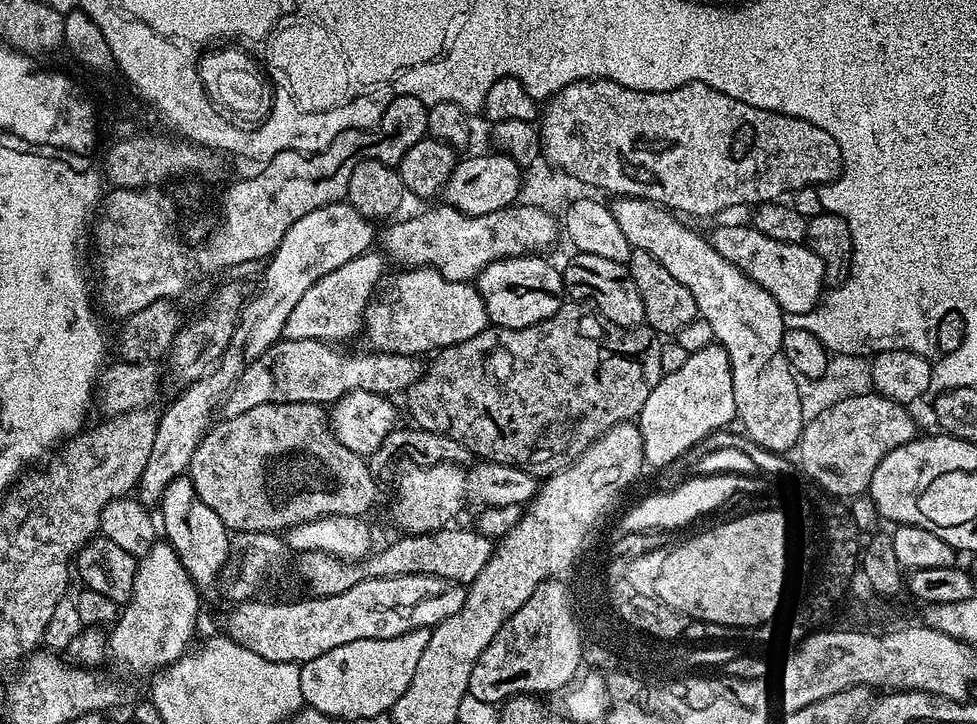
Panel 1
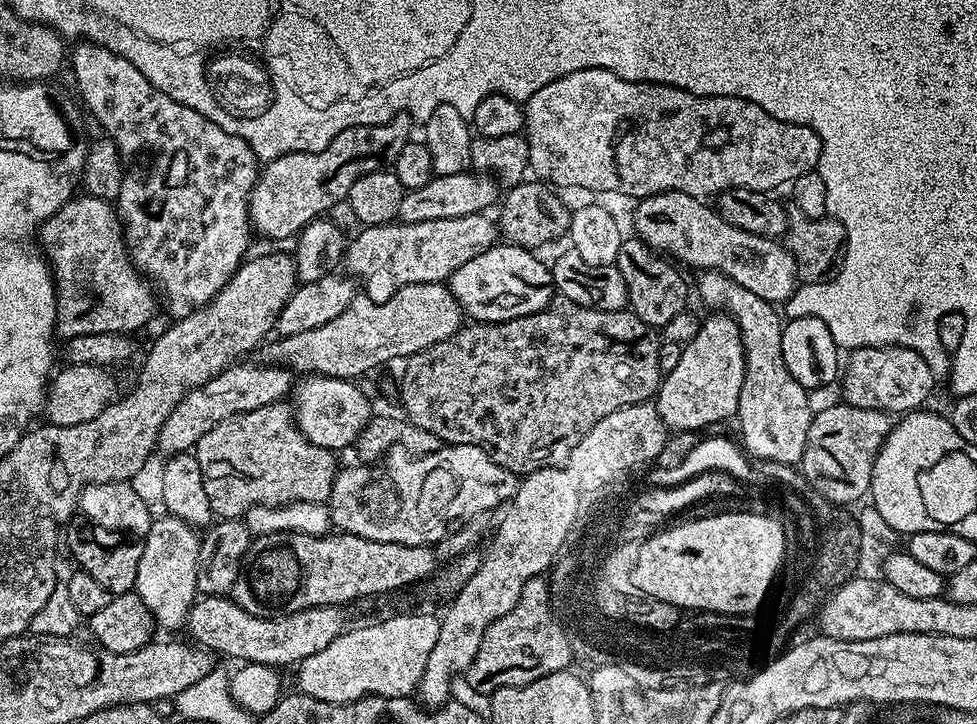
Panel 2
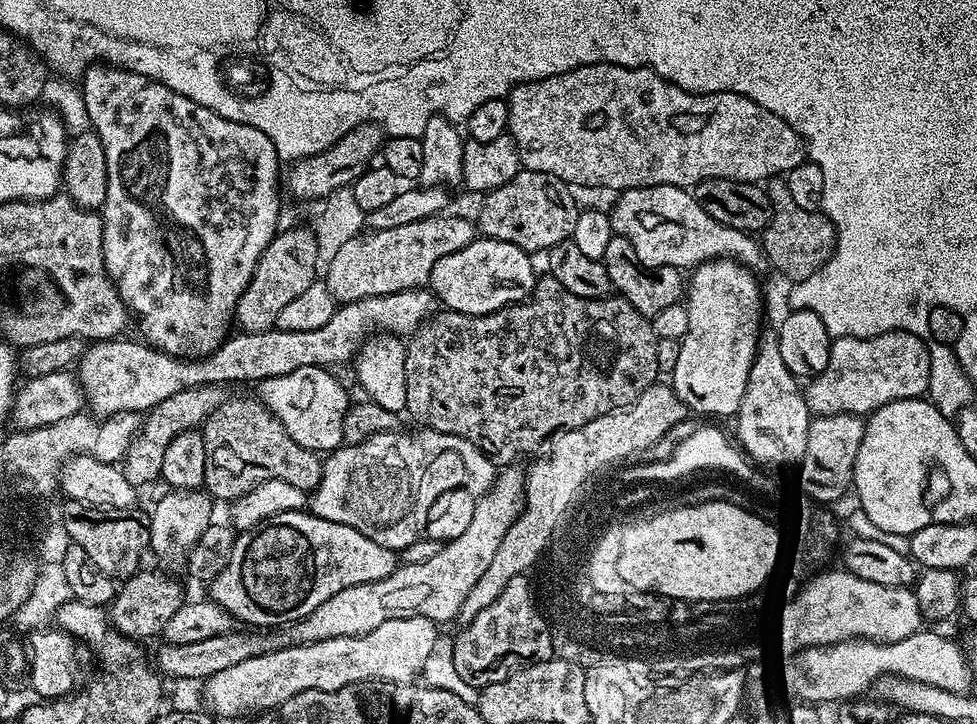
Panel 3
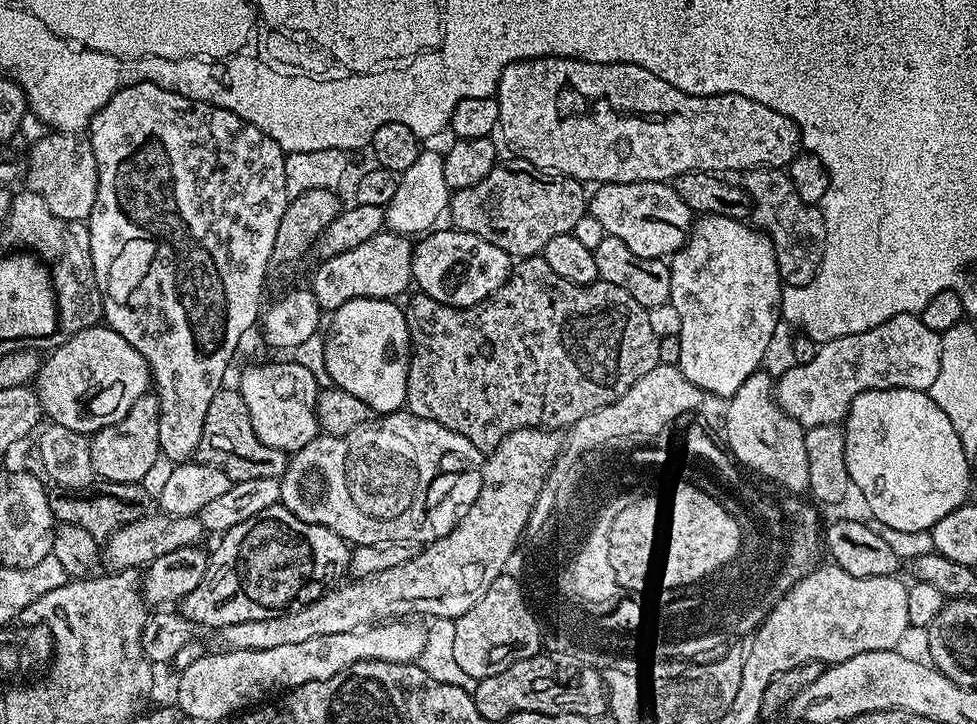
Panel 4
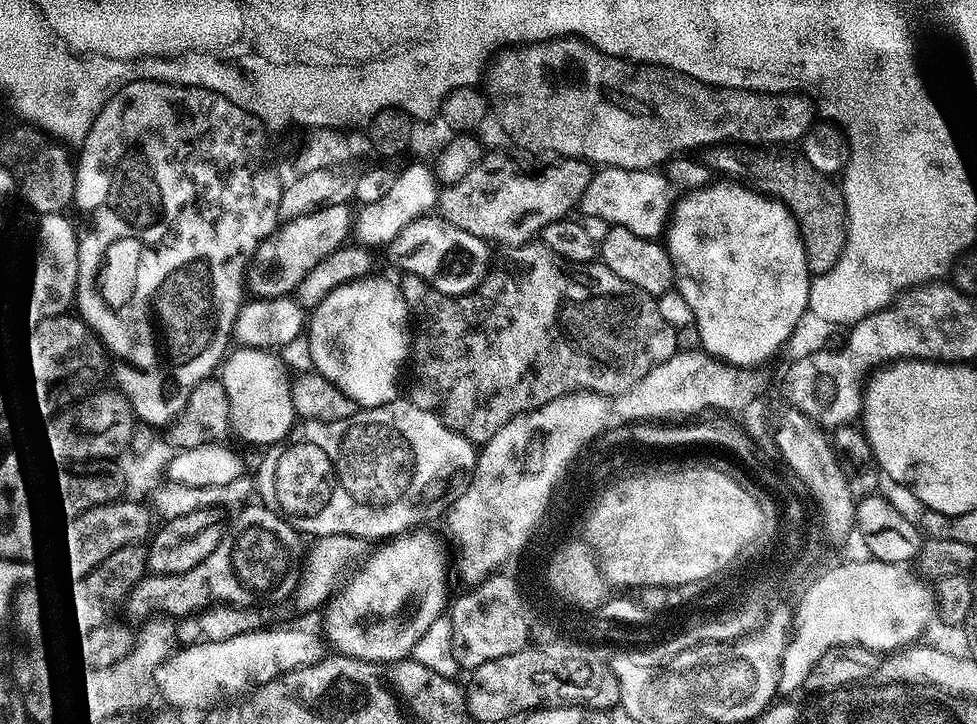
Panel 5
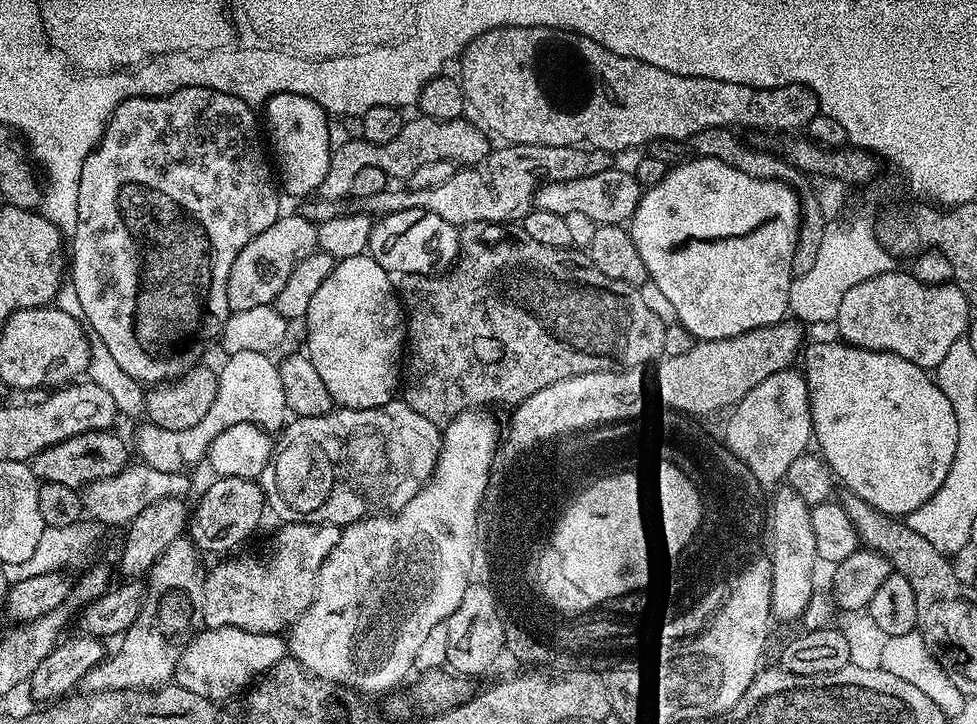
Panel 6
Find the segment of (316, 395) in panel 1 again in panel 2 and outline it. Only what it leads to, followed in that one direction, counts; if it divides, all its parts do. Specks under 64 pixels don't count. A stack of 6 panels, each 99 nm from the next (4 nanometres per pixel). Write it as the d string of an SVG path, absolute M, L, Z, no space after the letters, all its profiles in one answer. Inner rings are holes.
M237 362L231 368L211 376L205 384L190 390L182 398L182 402L178 402L174 410L170 410L166 422L160 428L158 441L159 451L164 451L165 457L171 458L179 453L195 449L196 443L206 434L210 434L210 430L214 430L218 422L226 422L226 418L246 414L262 406L279 404L293 391L292 369L267 362L244 363L248 362Z

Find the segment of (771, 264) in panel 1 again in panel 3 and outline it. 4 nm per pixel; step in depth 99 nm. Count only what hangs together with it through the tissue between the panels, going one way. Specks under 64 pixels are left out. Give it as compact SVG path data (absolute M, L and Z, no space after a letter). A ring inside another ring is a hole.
M663 184L662 186L646 186L645 188L625 188L617 196L620 197L617 198L616 205L610 208L612 231L619 239L621 236L632 247L633 253L631 255L634 257L635 263L645 269L674 266L681 270L694 270L708 260L721 258L737 260L745 268L751 268L757 274L763 273L763 268L766 268L761 241L755 235L727 228L722 226L722 222L710 218L710 214L706 214L706 210L702 210L702 206L698 206L698 202L689 189Z

